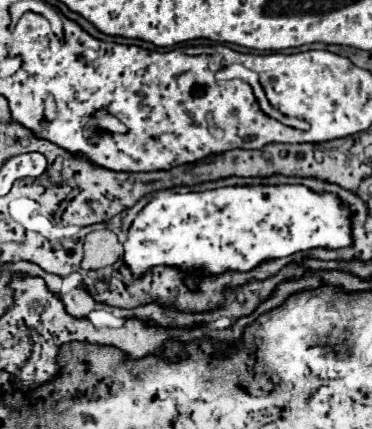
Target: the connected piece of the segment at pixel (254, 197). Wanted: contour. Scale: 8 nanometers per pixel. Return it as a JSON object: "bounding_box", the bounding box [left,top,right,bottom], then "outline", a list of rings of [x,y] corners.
{"bounding_box":[124,186,350,276],"outline":[[[234,186],[210,192],[160,194],[144,206],[130,226],[124,244],[124,262],[134,276],[144,274],[156,264],[178,266],[182,270],[204,270],[220,274],[224,270],[252,270],[262,260],[290,256],[316,246],[342,248],[350,246],[350,210],[334,194],[316,194],[306,186]]]}

